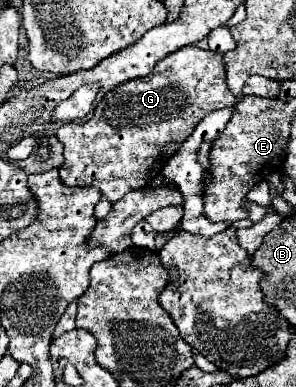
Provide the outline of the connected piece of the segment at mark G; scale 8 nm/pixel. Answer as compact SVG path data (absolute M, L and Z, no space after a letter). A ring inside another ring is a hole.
M184 46L162 58L148 76L106 92L88 122L56 130L64 144L60 178L68 186L96 186L106 200L118 202L126 192L148 186L208 112L236 102L226 86L222 54Z

